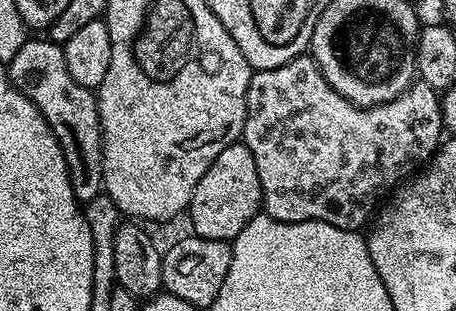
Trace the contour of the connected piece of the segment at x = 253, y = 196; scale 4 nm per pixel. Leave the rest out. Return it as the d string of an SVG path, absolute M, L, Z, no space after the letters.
M241 141L229 145L225 149L221 149L221 153L217 153L213 165L209 165L209 169L205 169L205 177L201 177L201 181L197 181L197 189L193 189L189 208L190 230L201 236L202 239L234 241L241 233L241 229L245 229L245 225L249 225L249 221L253 221L253 217L260 214L262 201L261 177L257 177L257 161L253 157L253 153L249 153L249 149Z

